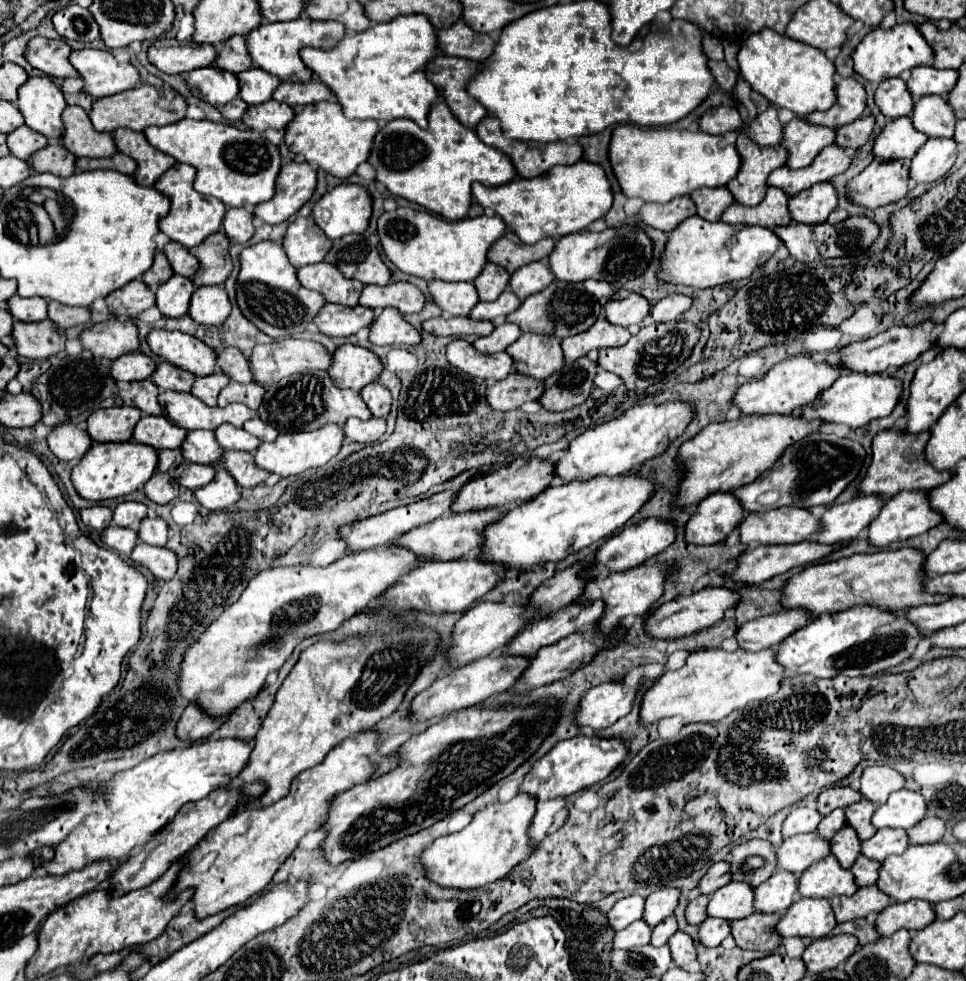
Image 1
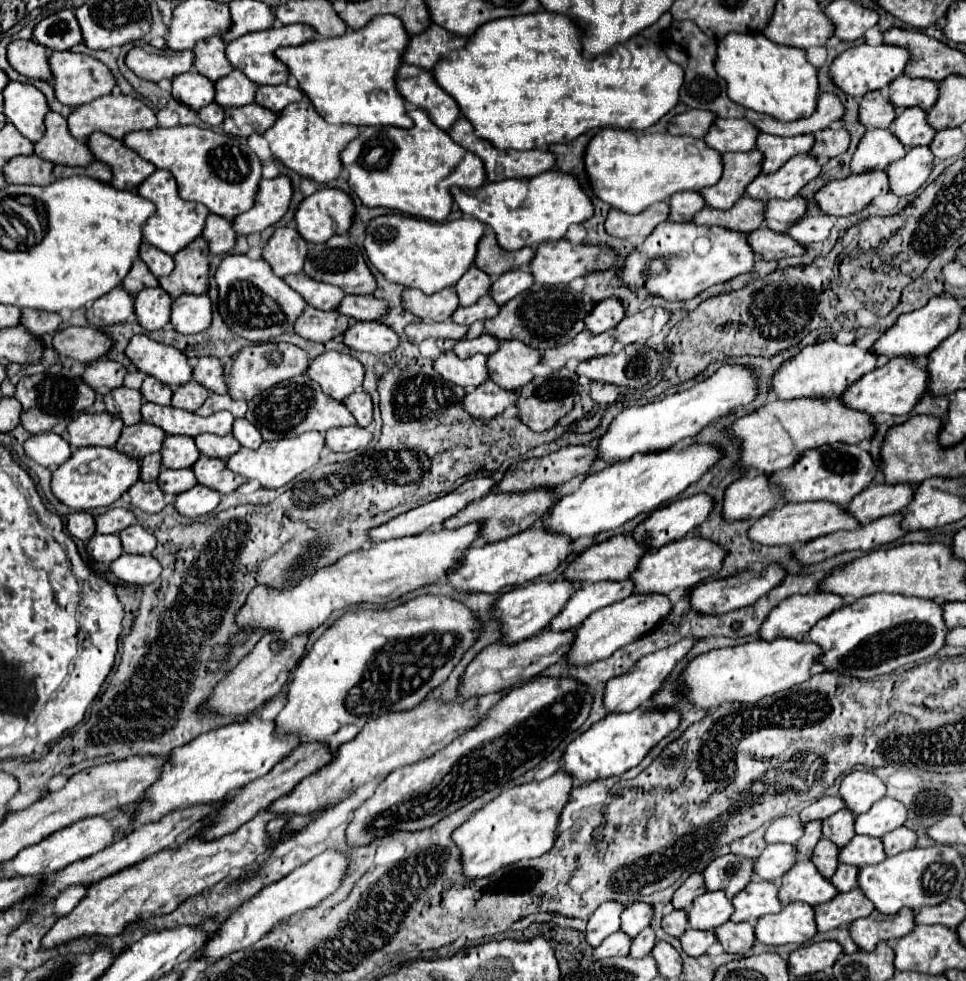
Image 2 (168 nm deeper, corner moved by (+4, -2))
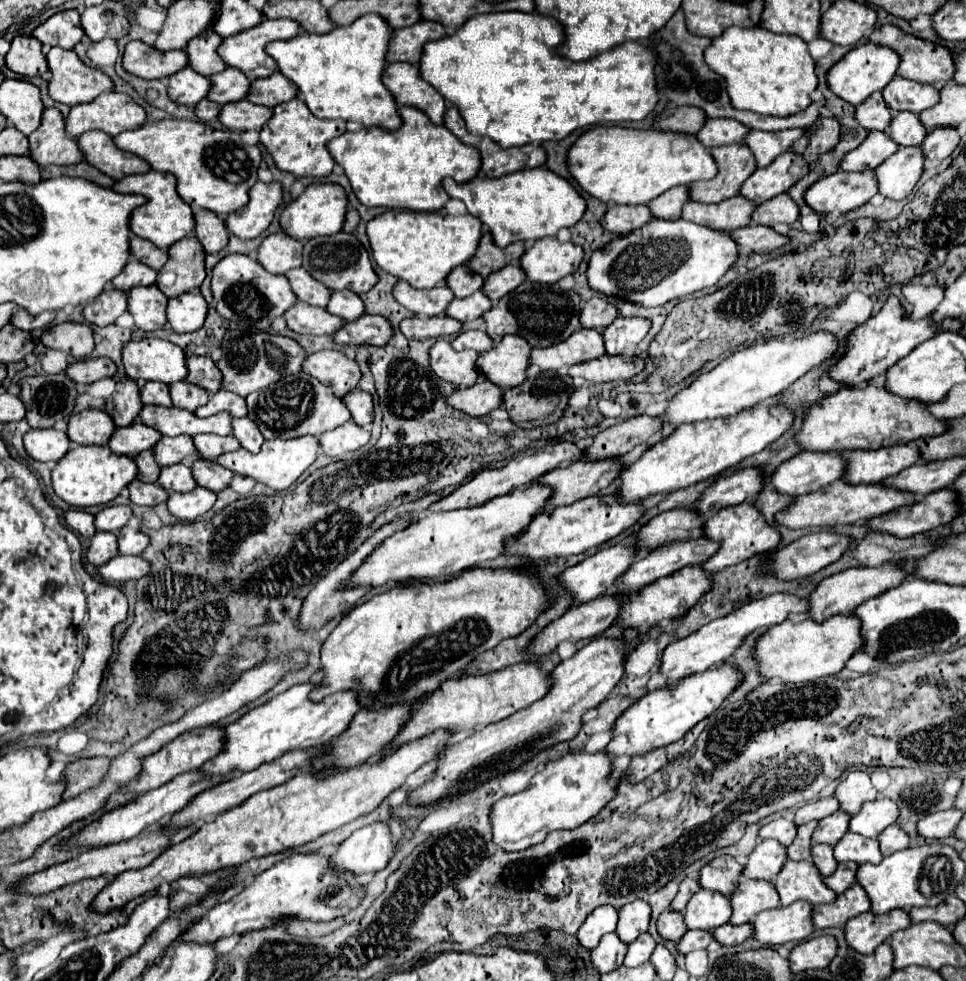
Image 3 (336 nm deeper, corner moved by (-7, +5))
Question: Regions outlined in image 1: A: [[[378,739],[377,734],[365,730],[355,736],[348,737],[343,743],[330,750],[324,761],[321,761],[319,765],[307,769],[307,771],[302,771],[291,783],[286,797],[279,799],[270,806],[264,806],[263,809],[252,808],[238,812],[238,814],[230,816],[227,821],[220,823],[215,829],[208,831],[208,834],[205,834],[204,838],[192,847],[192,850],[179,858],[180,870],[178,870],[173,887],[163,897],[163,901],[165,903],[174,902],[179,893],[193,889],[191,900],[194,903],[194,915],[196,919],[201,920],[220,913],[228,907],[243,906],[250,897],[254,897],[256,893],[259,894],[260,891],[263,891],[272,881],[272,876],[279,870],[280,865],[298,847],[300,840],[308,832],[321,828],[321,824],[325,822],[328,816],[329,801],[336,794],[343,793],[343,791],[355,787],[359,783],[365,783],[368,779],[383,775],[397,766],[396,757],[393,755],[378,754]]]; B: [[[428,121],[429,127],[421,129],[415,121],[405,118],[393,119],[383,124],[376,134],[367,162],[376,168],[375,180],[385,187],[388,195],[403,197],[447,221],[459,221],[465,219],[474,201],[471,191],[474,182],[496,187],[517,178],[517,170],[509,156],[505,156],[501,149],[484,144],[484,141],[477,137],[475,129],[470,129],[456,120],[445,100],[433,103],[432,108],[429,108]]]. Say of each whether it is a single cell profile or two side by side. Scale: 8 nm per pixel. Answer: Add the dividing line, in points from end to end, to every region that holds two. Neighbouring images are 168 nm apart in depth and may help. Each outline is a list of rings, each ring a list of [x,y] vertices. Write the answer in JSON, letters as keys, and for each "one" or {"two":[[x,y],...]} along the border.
{"A":"one","B":"one"}

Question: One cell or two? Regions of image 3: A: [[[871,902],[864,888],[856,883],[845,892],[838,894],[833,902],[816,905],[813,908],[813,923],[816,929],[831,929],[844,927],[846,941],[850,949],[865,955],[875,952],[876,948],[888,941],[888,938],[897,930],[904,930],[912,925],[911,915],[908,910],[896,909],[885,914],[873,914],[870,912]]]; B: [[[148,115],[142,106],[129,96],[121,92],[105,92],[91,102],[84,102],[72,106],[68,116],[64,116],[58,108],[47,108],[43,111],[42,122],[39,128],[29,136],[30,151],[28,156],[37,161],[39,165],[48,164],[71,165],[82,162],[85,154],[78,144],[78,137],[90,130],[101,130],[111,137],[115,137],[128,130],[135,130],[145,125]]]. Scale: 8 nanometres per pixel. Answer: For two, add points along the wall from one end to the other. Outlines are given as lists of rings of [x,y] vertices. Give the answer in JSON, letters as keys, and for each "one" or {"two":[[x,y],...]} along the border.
{"A":{"two":[[869,911],[854,915],[845,926]]},"B":{"two":[[65,117],[65,130],[77,137]]}}

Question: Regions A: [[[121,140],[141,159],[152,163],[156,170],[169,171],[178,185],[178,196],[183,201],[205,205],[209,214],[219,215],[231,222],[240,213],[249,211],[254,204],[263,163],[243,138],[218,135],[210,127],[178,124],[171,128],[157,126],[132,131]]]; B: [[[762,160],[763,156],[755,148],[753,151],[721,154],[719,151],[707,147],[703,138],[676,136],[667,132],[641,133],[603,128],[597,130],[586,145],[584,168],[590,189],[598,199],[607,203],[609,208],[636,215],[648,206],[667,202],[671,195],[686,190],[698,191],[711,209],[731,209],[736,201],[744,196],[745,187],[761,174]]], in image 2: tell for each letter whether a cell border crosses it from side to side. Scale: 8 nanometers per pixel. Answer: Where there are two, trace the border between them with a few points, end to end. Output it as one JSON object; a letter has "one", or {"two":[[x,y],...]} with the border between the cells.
{"A":"one","B":{"two":[[721,154],[721,175],[712,185],[703,186],[698,191]]}}

